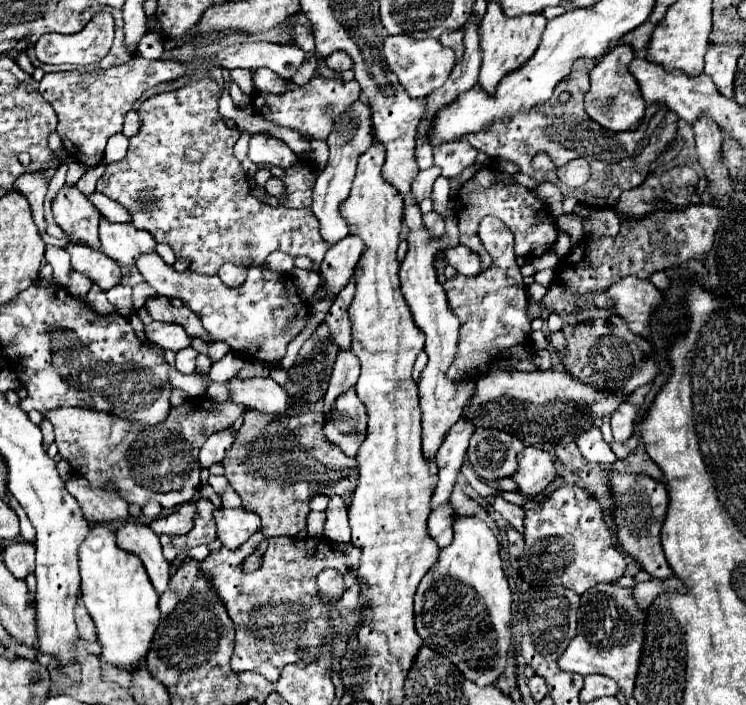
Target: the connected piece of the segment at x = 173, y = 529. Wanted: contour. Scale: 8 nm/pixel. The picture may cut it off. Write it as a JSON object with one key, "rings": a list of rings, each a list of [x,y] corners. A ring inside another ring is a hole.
{"rings":[[[187,502],[183,506],[179,506],[173,514],[165,516],[165,518],[157,518],[153,520],[149,526],[153,532],[157,534],[169,534],[169,536],[183,536],[193,528],[197,516],[197,506],[195,502]]]}

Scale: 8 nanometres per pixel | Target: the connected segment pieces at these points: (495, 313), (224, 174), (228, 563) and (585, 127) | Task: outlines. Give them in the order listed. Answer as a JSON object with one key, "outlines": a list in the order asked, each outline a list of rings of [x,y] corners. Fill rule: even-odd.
{"outlines":[[[[483,218],[479,224],[479,238],[485,250],[491,254],[493,264],[479,276],[457,274],[449,278],[443,288],[449,300],[449,308],[457,314],[461,322],[459,332],[459,352],[447,376],[451,380],[465,380],[481,376],[489,370],[539,370],[533,364],[535,352],[531,350],[531,318],[529,318],[529,298],[525,294],[523,276],[515,262],[513,234],[499,218]]],[[[201,78],[201,80],[189,80],[189,82],[187,82],[183,88],[179,88],[179,90],[161,92],[161,94],[155,94],[155,96],[143,100],[141,108],[137,110],[137,114],[139,114],[139,118],[141,118],[141,128],[139,128],[139,132],[137,132],[133,138],[129,138],[127,156],[125,156],[123,160],[119,160],[119,162],[107,164],[105,174],[97,180],[97,192],[109,196],[111,200],[115,200],[115,202],[119,202],[123,208],[127,208],[127,212],[131,214],[131,224],[133,224],[135,228],[147,230],[149,234],[153,234],[153,238],[155,238],[157,242],[169,244],[169,246],[173,248],[173,252],[175,252],[175,258],[177,258],[177,260],[189,260],[189,272],[195,272],[195,274],[207,274],[207,276],[217,274],[217,270],[219,270],[225,262],[239,264],[239,266],[243,266],[243,268],[247,268],[247,270],[253,268],[253,266],[263,266],[265,258],[267,258],[271,252],[275,252],[275,250],[281,250],[281,252],[285,252],[285,254],[289,254],[289,256],[293,256],[293,258],[297,258],[297,256],[307,256],[307,258],[311,258],[315,264],[321,264],[325,252],[327,252],[333,244],[329,244],[327,240],[321,238],[321,234],[319,234],[319,220],[315,220],[315,216],[313,216],[313,212],[311,212],[309,208],[295,208],[295,210],[293,210],[293,208],[287,208],[287,206],[283,204],[283,200],[285,200],[285,186],[283,181],[276,177],[271,177],[268,180],[270,181],[270,195],[276,196],[279,201],[277,206],[263,204],[263,202],[259,202],[259,200],[255,200],[255,198],[251,196],[251,188],[249,188],[247,174],[245,174],[245,170],[241,168],[241,164],[239,164],[239,162],[235,160],[235,156],[233,156],[233,144],[235,144],[237,138],[239,138],[239,128],[237,128],[237,126],[235,126],[235,128],[229,128],[229,126],[225,124],[223,116],[217,112],[217,102],[219,102],[217,92],[219,92],[219,88],[221,88],[221,86],[219,86],[213,78]]],[[[261,532],[251,536],[243,546],[229,550],[221,548],[217,552],[211,552],[203,562],[201,570],[211,576],[219,598],[223,600],[233,624],[235,624],[235,650],[231,656],[231,668],[235,672],[251,670],[261,676],[265,676],[269,682],[277,682],[283,664],[289,662],[311,662],[317,656],[319,646],[323,644],[325,634],[335,624],[341,628],[339,634],[347,632],[347,626],[355,626],[357,622],[357,610],[359,610],[359,580],[355,576],[355,568],[359,566],[359,548],[351,542],[333,542],[325,536],[319,538],[265,538]],[[267,540],[267,550],[263,552],[263,566],[255,574],[243,574],[241,562],[261,546],[261,542]],[[325,568],[335,568],[345,582],[345,592],[339,600],[323,602],[319,590],[317,590],[317,574]]],[[[577,60],[571,76],[567,76],[567,80],[557,84],[557,88],[555,88],[551,100],[547,100],[547,104],[537,104],[535,108],[531,108],[531,112],[513,116],[511,120],[501,120],[485,132],[467,136],[467,140],[471,142],[473,148],[485,152],[493,160],[501,158],[501,160],[513,162],[519,168],[519,172],[527,174],[533,180],[543,178],[547,182],[553,182],[555,186],[559,186],[559,190],[567,198],[577,198],[581,204],[587,204],[589,208],[611,208],[619,200],[623,190],[631,190],[631,188],[639,186],[647,178],[651,162],[647,158],[643,158],[641,154],[637,156],[637,160],[633,160],[633,150],[645,134],[645,124],[639,126],[637,130],[629,130],[629,132],[609,132],[609,130],[601,128],[583,110],[583,96],[587,90],[589,90],[587,64],[583,60]],[[561,92],[571,92],[571,98],[567,104],[559,102]],[[537,152],[547,152],[557,168],[567,164],[573,158],[585,158],[591,166],[589,182],[581,188],[569,188],[569,186],[563,186],[555,174],[535,172],[531,168],[531,158]]]]}

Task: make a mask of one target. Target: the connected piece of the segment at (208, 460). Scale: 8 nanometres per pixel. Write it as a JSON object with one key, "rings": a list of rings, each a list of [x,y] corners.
{"rings":[[[223,430],[223,432],[211,434],[211,436],[205,440],[205,444],[203,444],[201,452],[199,452],[199,462],[201,462],[201,466],[203,466],[203,468],[209,468],[211,464],[219,464],[219,462],[225,458],[227,450],[231,448],[231,444],[233,444],[233,432]]]}

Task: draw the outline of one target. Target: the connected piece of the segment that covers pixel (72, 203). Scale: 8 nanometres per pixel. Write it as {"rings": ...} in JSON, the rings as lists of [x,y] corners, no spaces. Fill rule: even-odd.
{"rings":[[[65,184],[55,200],[53,200],[53,216],[55,222],[71,234],[73,242],[87,244],[99,250],[97,226],[101,222],[101,212],[87,200],[85,194],[77,190],[77,186]]]}

